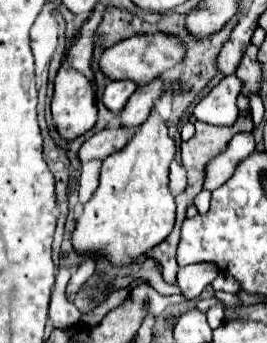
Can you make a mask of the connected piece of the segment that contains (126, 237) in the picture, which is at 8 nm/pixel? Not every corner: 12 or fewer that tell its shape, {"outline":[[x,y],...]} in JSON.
{"outline":[[152,112],[102,162],[78,256],[124,268],[174,228],[176,146]]}

